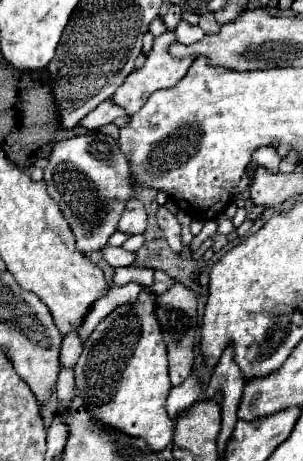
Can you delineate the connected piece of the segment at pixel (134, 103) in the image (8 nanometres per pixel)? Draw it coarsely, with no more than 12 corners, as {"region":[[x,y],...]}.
{"region":[[174,32],[158,36],[144,66],[112,96],[128,116],[152,92],[178,84],[194,62],[172,58]]}

